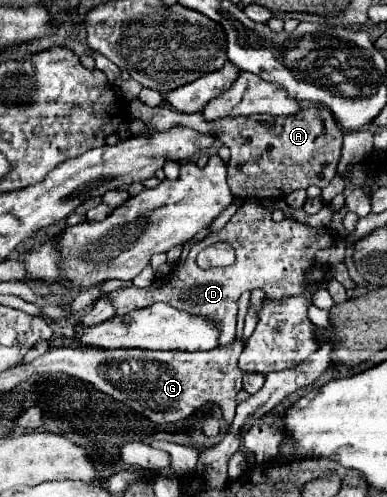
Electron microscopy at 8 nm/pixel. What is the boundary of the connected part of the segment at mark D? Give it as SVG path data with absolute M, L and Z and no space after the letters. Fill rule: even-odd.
M247 198L221 232L191 246L185 264L181 264L175 272L155 278L153 284L147 288L131 286L115 290L109 294L109 298L117 314L127 314L135 308L147 308L155 302L165 302L173 308L197 316L211 316L211 320L219 320L219 346L227 346L233 342L233 320L237 318L237 300L243 292L263 290L267 300L299 296L307 290L307 274L325 268L325 264L317 262L315 254L319 250L331 248L333 244L335 238L329 234L327 228L313 228L293 218L285 218L277 224L271 220L269 208L265 208L255 198ZM215 242L229 242L235 248L235 264L225 268L201 270L195 264L195 256Z

